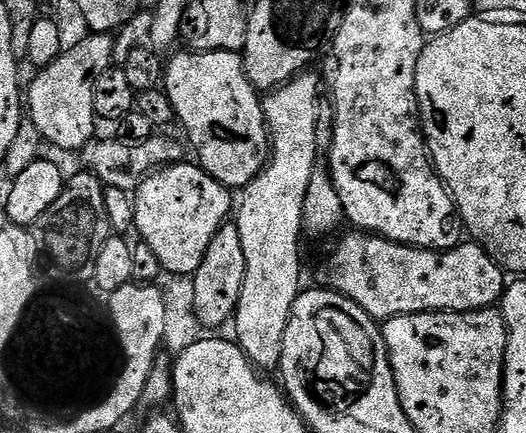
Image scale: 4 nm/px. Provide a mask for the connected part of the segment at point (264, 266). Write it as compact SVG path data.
M301 72L286 85L277 86L275 90L263 95L264 124L270 131L270 153L267 155L264 171L252 183L243 187L244 199L241 202L239 199L238 209L234 214L238 236L242 236L242 252L246 252L246 284L242 284L242 296L238 300L238 308L234 315L234 327L236 326L234 341L252 361L253 366L261 372L272 372L279 367L286 324L292 315L294 300L302 292L300 236L302 237L304 229L303 205L315 164L317 143L315 128L322 97L322 82L317 75L316 78L312 72Z

